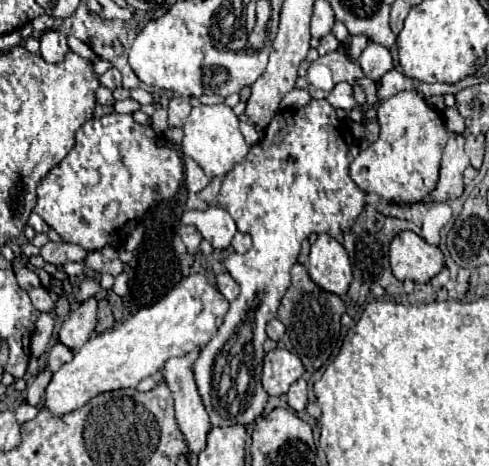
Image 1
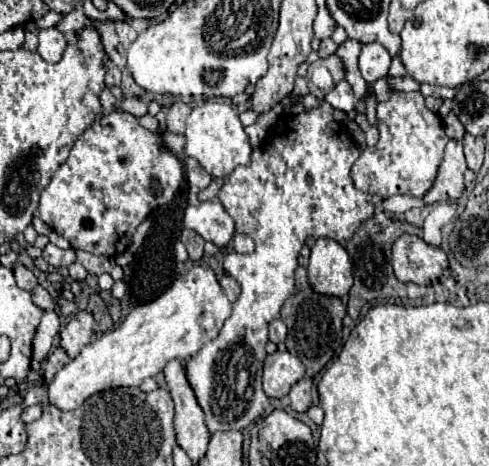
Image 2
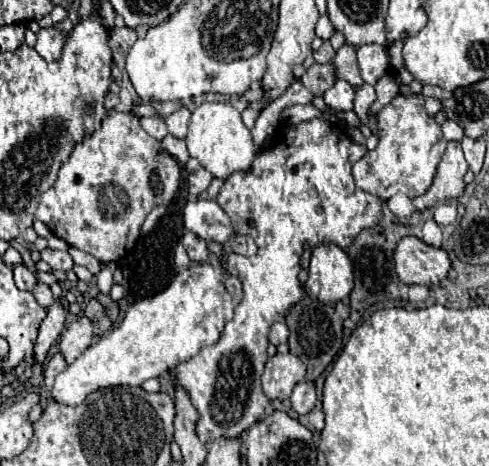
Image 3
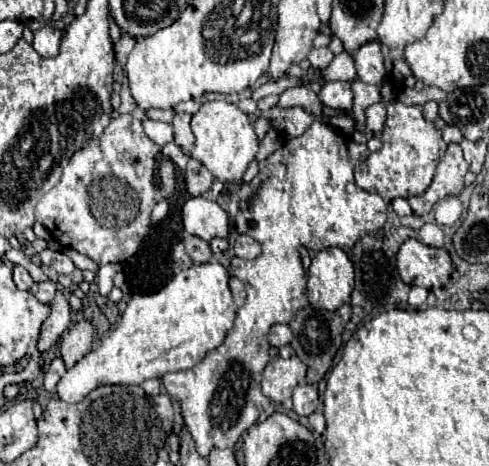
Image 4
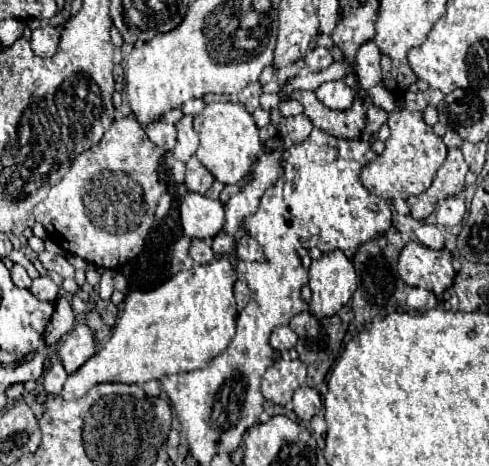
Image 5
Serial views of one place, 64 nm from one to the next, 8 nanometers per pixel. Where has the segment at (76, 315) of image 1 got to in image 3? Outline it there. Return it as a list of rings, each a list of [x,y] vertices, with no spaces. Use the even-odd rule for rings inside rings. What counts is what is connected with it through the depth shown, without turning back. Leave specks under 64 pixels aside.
[[[78,316],[76,320],[72,320],[60,336],[60,352],[64,354],[66,362],[72,364],[80,356],[80,352],[84,352],[84,348],[92,344],[92,338],[94,338],[94,326],[90,318]]]

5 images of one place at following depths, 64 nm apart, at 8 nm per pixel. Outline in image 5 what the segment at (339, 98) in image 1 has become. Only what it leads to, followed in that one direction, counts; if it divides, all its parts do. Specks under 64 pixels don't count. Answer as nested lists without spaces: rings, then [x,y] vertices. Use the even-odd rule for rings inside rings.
[[[324,82],[322,86],[316,88],[318,100],[332,108],[332,110],[346,110],[354,102],[354,90],[348,88],[344,82]]]

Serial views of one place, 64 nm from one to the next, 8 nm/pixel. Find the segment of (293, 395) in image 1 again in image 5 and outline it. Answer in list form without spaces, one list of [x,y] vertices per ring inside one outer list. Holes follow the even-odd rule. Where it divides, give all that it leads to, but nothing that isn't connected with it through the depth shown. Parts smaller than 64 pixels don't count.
[[[310,386],[298,388],[292,396],[292,404],[294,404],[294,412],[302,420],[310,420],[312,416],[316,416],[322,410],[320,394],[318,394],[318,390],[314,390]]]

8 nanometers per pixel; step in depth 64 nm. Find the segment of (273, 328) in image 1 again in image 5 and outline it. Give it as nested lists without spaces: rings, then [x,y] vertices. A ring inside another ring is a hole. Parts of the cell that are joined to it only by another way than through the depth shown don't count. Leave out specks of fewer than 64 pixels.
[[[278,326],[278,328],[272,330],[272,334],[270,334],[270,346],[274,350],[280,350],[282,352],[282,350],[294,348],[294,344],[296,344],[296,334],[294,334],[292,328]]]

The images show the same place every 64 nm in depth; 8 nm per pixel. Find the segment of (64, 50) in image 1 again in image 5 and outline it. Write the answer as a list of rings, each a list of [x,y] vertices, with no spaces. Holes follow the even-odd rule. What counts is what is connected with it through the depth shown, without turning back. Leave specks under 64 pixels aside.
[[[44,26],[44,28],[38,28],[32,32],[32,50],[36,56],[42,56],[42,58],[48,58],[48,56],[54,56],[56,54],[56,48],[58,48],[58,40],[60,40],[60,32],[58,28],[52,28],[52,26]]]

